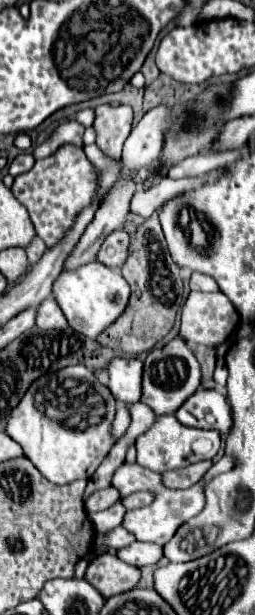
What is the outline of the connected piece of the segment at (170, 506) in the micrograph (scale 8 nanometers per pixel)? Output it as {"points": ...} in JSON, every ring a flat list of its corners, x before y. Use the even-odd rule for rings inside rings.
{"points":[[140,466,118,468,112,478,132,478,132,480,134,478,152,478,152,486,148,486,148,488,156,494,156,500,146,508,128,510,126,516,124,516,124,522,122,522,124,528,128,532,132,532,136,536,136,540,142,540,142,542,154,542,158,546,164,546,174,536,174,532,178,530,180,524,184,524,186,520,190,520,192,516,196,516,204,508,204,492,202,492,200,482,194,484,192,488,188,488,188,490,170,490,170,488,162,486,160,474,156,474,148,468,140,468]]}

